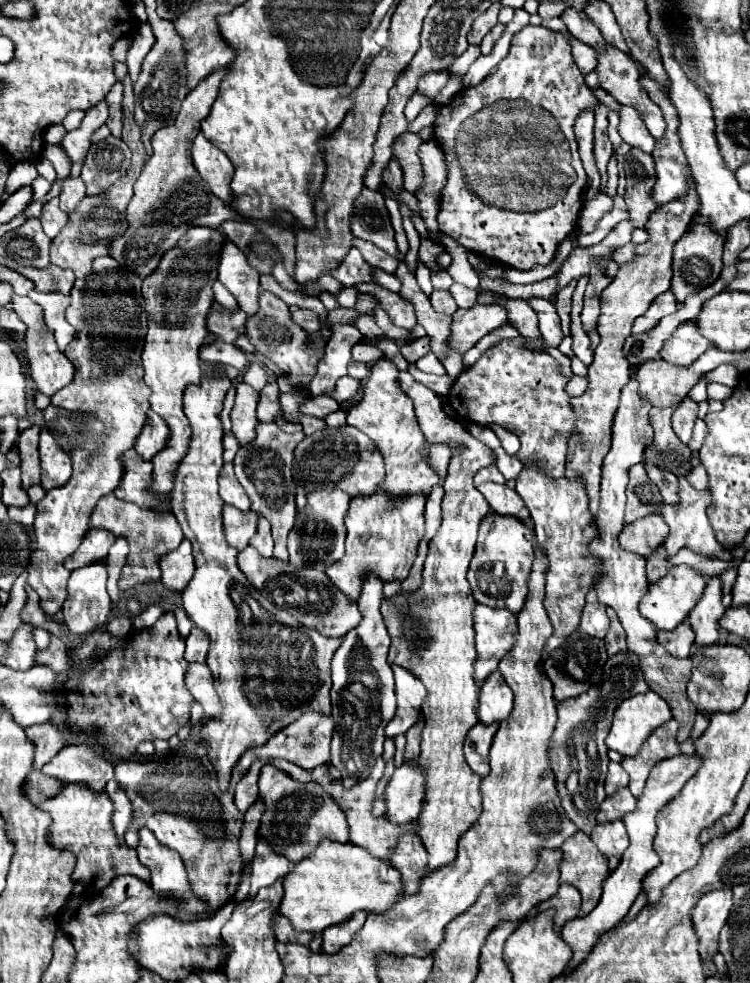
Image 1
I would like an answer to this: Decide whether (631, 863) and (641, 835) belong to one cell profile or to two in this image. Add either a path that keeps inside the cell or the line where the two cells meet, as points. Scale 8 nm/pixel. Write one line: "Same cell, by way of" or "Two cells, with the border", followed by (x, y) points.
Same cell, by way of (639, 850)

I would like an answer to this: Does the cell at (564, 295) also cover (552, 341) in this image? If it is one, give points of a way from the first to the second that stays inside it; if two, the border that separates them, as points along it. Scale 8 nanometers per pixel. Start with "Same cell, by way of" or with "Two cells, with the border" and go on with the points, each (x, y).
Two cells, with the border (554, 304), (557, 308), (557, 313), (559, 314), (560, 328), (563, 332), (564, 337)

